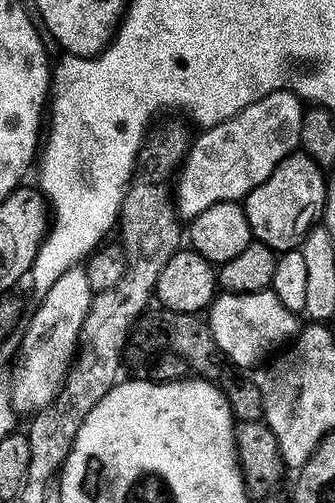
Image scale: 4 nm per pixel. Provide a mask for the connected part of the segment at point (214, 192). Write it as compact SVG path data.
M285 89L270 93L251 103L234 117L201 130L200 136L197 139L195 136L191 140L188 154L185 155L184 162L180 164L178 174L175 176L177 179L176 191L174 187L174 206L177 216L181 220L190 221L198 217L202 209L210 209L210 205L244 200L255 187L262 185L262 181L266 181L266 177L270 177L270 173L274 173L276 166L287 155L293 154L300 147L305 110L305 104L300 96L291 89Z

